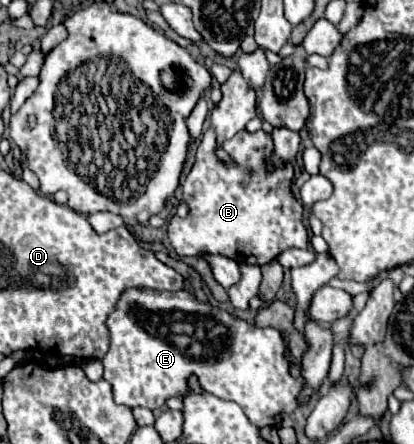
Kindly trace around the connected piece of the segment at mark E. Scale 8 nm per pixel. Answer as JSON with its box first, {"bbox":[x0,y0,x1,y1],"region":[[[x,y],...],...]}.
{"bbox":[101,288,299,428],"region":[[[131,288],[125,290],[115,306],[115,310],[107,318],[109,330],[109,350],[101,360],[105,366],[103,378],[111,382],[113,396],[117,404],[125,404],[129,408],[161,408],[167,398],[183,396],[185,382],[191,374],[199,378],[199,384],[205,392],[211,392],[217,398],[237,402],[247,418],[255,422],[259,428],[263,426],[279,426],[285,414],[291,414],[299,408],[295,402],[295,394],[299,394],[299,380],[289,374],[289,362],[285,358],[285,346],[279,330],[275,328],[259,328],[247,324],[231,316],[225,310],[219,310],[211,304],[199,302],[193,292],[177,290],[177,292],[157,292],[149,288]]]}

